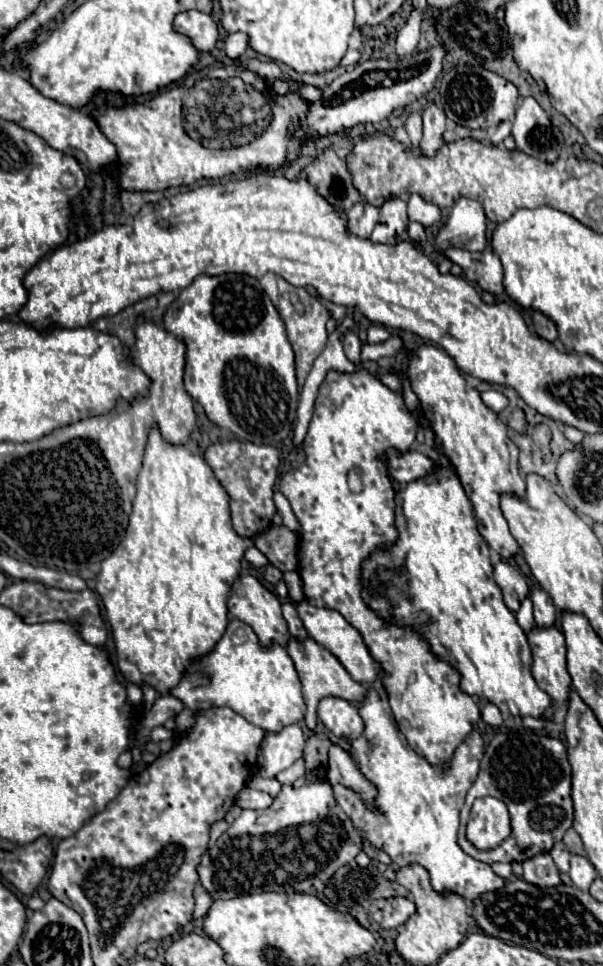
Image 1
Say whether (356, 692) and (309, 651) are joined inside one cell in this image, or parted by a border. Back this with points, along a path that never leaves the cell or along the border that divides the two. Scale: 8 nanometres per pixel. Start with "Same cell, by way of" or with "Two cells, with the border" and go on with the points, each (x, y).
Same cell, by way of (340, 691)

